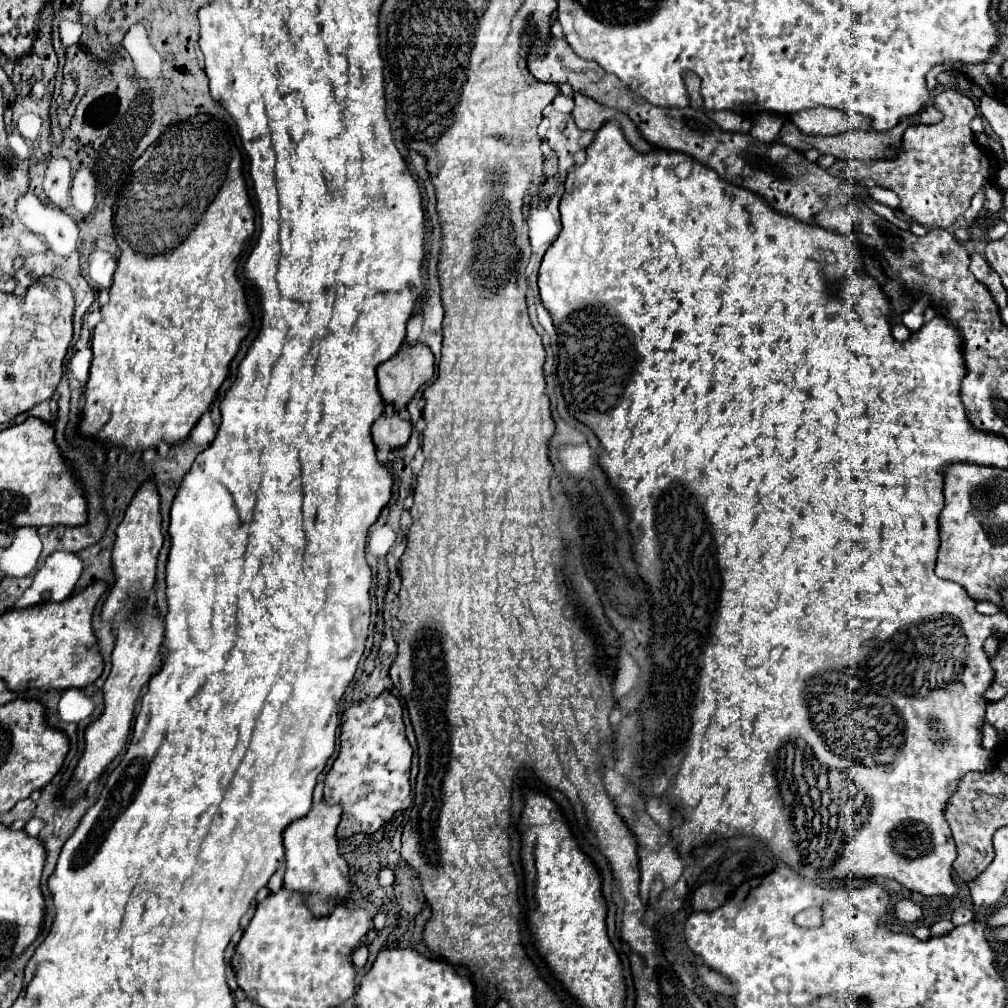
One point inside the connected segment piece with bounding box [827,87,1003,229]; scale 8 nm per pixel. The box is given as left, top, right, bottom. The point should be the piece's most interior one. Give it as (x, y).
(939, 168)

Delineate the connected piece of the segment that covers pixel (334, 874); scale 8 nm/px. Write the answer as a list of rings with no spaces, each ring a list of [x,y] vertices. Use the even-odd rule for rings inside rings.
[[[327,801],[313,803],[311,811],[293,821],[283,831],[283,845],[287,851],[287,871],[285,871],[285,887],[293,891],[303,891],[307,895],[307,905],[315,915],[327,915],[333,911],[333,905],[337,901],[343,901],[349,891],[349,867],[341,859],[337,851],[337,837],[335,829],[341,821],[341,809],[339,805],[329,805]]]

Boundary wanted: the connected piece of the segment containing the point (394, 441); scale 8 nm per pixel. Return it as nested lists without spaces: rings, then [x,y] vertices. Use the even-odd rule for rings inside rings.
[[[385,407],[383,415],[373,423],[371,435],[377,449],[387,445],[391,451],[405,447],[411,435],[411,423],[405,417],[399,417],[393,407]]]

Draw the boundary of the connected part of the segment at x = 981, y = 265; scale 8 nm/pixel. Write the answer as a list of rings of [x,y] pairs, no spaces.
[[[971,253],[969,269],[991,291],[997,305],[1007,307],[1007,291],[1003,291],[1003,283],[999,279],[999,275],[995,275],[995,271],[991,271],[991,265],[979,253]]]

